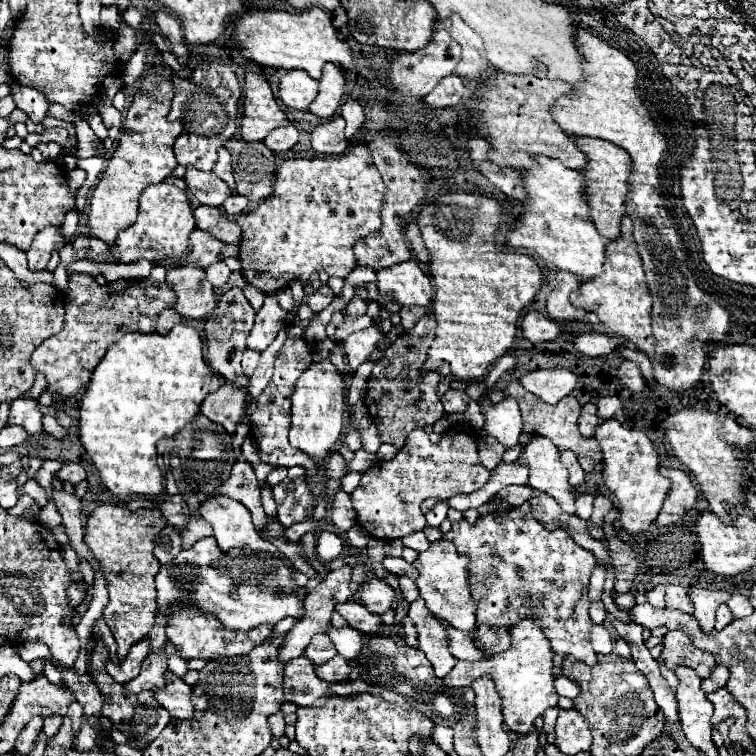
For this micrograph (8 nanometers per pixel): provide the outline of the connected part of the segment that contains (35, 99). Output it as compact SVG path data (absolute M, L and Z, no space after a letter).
M9 83L9 93L15 99L17 109L25 111L35 125L43 123L43 119L47 115L47 109L49 109L49 103L47 103L47 99L43 97L41 91L33 89L33 87L23 87L23 85L17 85L17 83Z

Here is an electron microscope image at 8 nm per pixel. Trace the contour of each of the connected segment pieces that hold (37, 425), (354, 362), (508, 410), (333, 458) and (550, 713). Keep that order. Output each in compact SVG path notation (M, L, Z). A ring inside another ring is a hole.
M19 397L13 401L11 411L9 411L9 425L23 425L29 435L37 435L43 431L43 413L41 413L41 403L37 399L27 399Z
M373 323L371 327L357 331L353 335L349 335L343 341L343 349L347 355L347 363L349 367L355 371L363 361L367 361L367 357L379 349L379 343L385 339L379 323Z
M503 399L501 403L493 405L485 413L485 425L483 431L497 441L501 441L505 447L517 445L517 439L521 435L521 413L515 399Z
M333 451L327 459L327 465L325 465L325 473L327 477L333 477L333 479L341 479L345 473L347 473L347 461L341 457L341 453Z
M551 708L551 709L548 709L543 714L543 718L544 718L543 730L546 734L554 732L558 713L559 713L558 708Z

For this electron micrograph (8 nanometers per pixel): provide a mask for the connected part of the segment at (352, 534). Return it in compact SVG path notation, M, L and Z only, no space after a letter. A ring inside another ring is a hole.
M355 525L347 535L349 535L349 543L351 543L353 547L357 547L357 549L367 547L367 543L369 543L369 539L371 539L359 525Z

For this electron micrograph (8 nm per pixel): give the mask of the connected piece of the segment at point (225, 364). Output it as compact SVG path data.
M231 287L219 295L219 301L217 301L217 307L213 309L213 315L207 317L207 321L205 321L209 365L213 367L213 371L217 375L225 377L227 381L231 381L237 387L247 387L247 381L249 381L249 379L245 379L243 369L241 369L241 353L245 351L245 341L247 341L247 335L253 327L253 319L255 319L255 309L245 299L243 291L239 287Z

